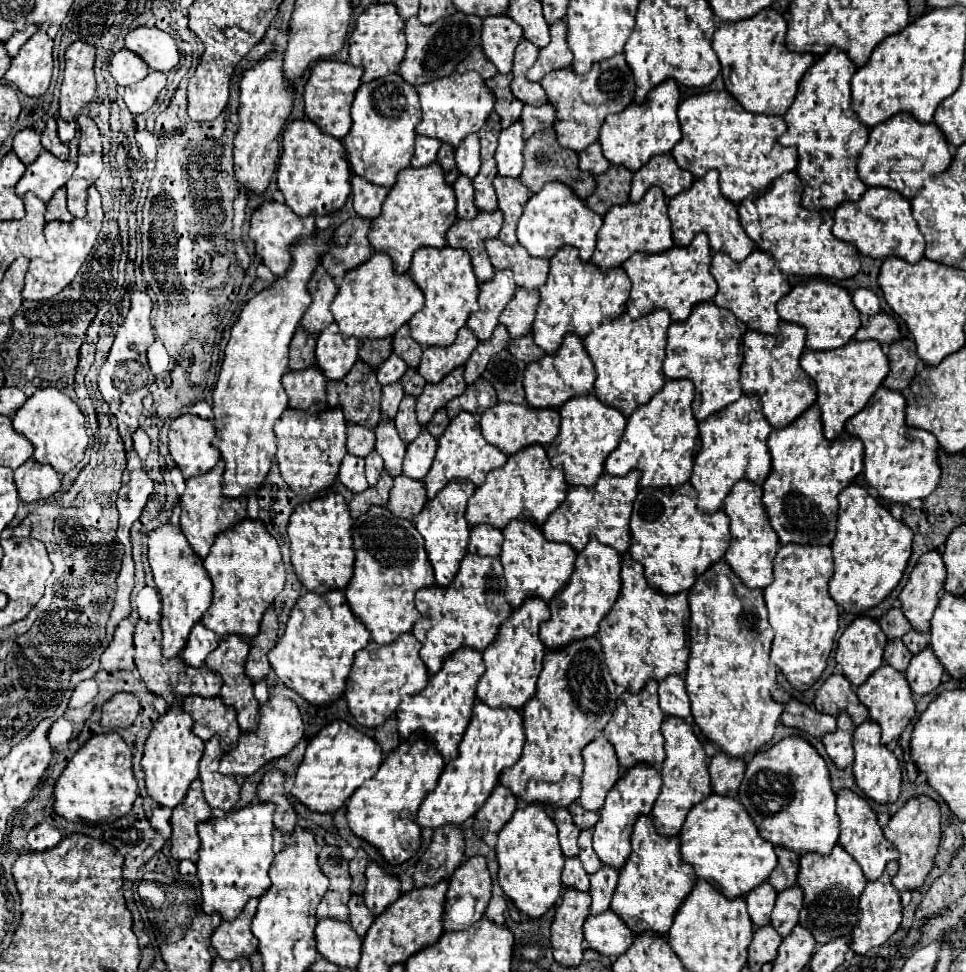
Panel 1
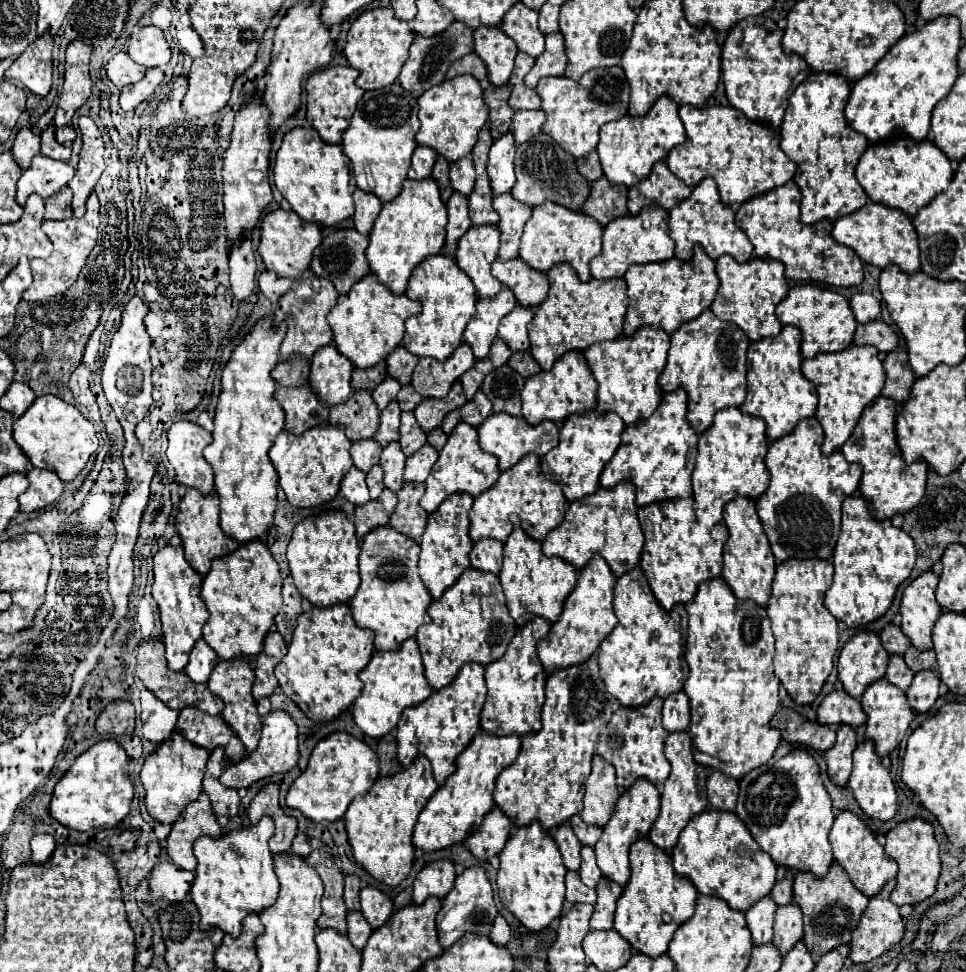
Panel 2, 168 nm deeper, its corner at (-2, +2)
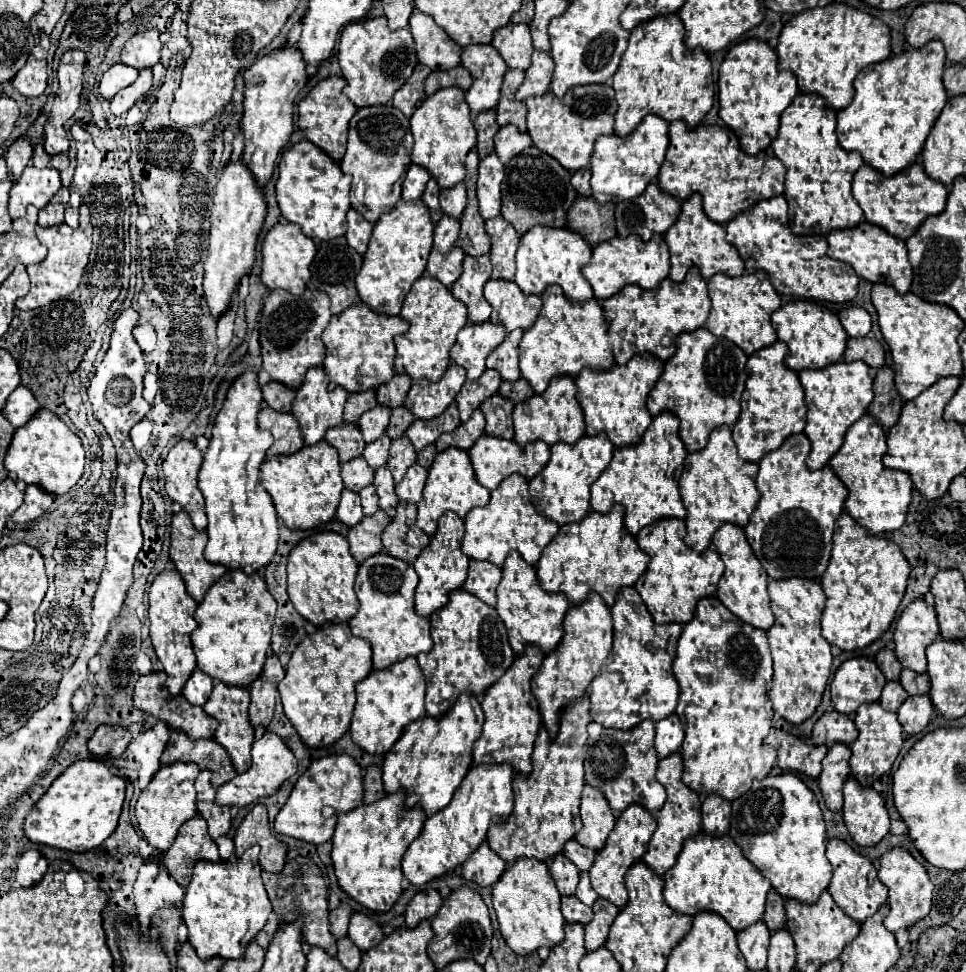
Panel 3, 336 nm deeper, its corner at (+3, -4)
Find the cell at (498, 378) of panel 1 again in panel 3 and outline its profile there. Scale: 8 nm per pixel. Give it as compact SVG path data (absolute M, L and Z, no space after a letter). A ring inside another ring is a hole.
M500 392L486 398L480 404L480 410L486 416L486 432L498 434L498 436L504 436L504 438L510 440L514 436L512 408L514 408L514 402L510 398L506 398L506 396L502 396Z

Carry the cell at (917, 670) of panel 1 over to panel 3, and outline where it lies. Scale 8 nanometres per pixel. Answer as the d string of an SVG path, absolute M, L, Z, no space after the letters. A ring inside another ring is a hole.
M926 694L908 696L898 708L898 720L908 736L914 736L926 728L932 716L932 702Z

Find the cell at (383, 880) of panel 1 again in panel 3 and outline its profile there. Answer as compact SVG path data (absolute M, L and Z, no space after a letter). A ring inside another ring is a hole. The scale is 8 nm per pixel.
M356 912L350 918L350 928L348 928L348 936L352 938L352 942L360 948L360 950L368 950L372 946L376 946L384 934L382 934L382 926L370 918L364 912Z

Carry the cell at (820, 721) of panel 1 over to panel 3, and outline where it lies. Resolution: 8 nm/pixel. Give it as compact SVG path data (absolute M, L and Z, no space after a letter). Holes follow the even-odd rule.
M780 732L780 742L776 750L778 750L778 766L782 770L804 772L812 778L818 778L818 774L822 772L822 760L828 752L826 746L812 746L806 740L784 732Z

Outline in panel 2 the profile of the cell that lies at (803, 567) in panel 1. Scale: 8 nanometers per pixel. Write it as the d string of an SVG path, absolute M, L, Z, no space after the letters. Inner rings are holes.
M787 560L777 566L773 594L767 606L775 636L775 674L795 704L811 704L833 670L833 656L839 642L837 620L823 606L827 588L833 582L833 564L827 560Z

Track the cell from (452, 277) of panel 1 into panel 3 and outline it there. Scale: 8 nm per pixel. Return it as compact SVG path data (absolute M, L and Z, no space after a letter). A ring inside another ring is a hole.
M422 276L414 282L410 294L404 300L400 316L410 322L408 332L396 336L396 362L394 370L408 374L412 380L440 380L450 364L450 348L456 342L458 330L466 324L466 306L452 296L450 290L434 276Z

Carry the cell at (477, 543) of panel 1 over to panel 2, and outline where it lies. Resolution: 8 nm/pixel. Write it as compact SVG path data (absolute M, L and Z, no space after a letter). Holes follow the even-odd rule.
M485 538L485 540L479 540L473 544L471 568L481 570L481 572L499 574L501 560L503 560L503 544L501 542Z

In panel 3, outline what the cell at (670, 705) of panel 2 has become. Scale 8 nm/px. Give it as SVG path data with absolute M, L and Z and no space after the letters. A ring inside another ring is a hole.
M670 714L668 718L656 722L654 748L656 748L660 758L664 758L666 754L678 752L682 746L682 738L684 738L684 728L682 728L678 714Z

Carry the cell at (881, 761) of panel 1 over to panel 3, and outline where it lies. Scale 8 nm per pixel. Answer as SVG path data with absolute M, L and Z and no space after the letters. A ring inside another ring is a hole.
M854 776L844 782L844 822L858 846L874 846L890 830L884 798L872 786L862 786Z

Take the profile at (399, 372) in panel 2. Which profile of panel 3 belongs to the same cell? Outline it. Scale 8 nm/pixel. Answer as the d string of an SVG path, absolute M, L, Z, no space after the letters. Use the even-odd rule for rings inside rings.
M396 372L390 382L386 382L384 386L378 386L378 390L376 390L378 402L380 404L386 404L390 408L402 406L404 404L404 398L406 398L406 394L410 390L410 386L412 386L410 376Z

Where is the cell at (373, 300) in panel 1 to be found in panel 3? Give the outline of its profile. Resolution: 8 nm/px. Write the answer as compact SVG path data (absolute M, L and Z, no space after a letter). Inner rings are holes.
M356 302L342 314L334 314L322 332L322 342L326 344L324 368L328 372L330 390L344 386L348 392L362 392L388 382L394 376L394 336L406 330L408 322L404 318L378 314L364 302Z

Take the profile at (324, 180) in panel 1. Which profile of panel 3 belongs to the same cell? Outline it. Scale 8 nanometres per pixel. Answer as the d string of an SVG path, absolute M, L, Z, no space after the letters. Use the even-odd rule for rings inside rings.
M300 140L288 148L278 164L276 180L276 200L282 216L294 222L310 238L332 240L346 232L346 212L350 208L350 182L352 178L344 174L336 160L326 156L318 146L308 140Z

